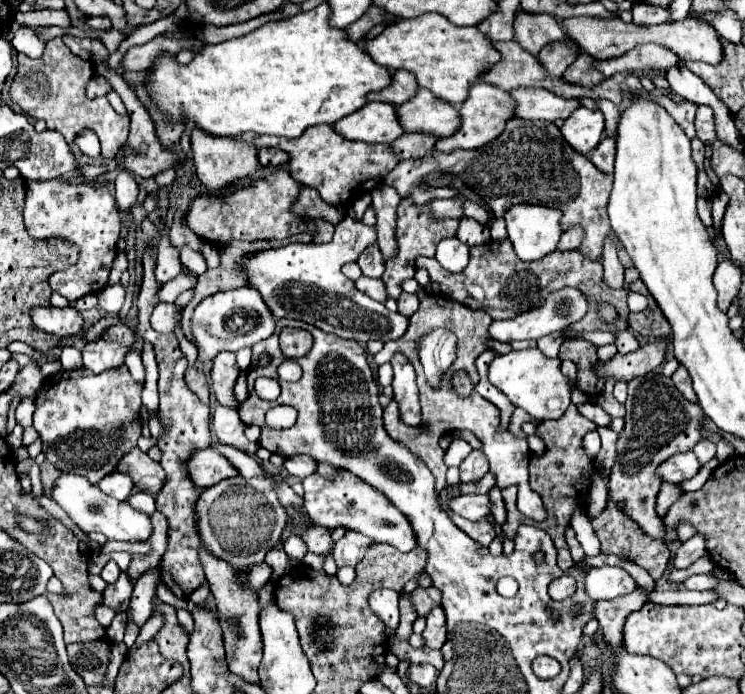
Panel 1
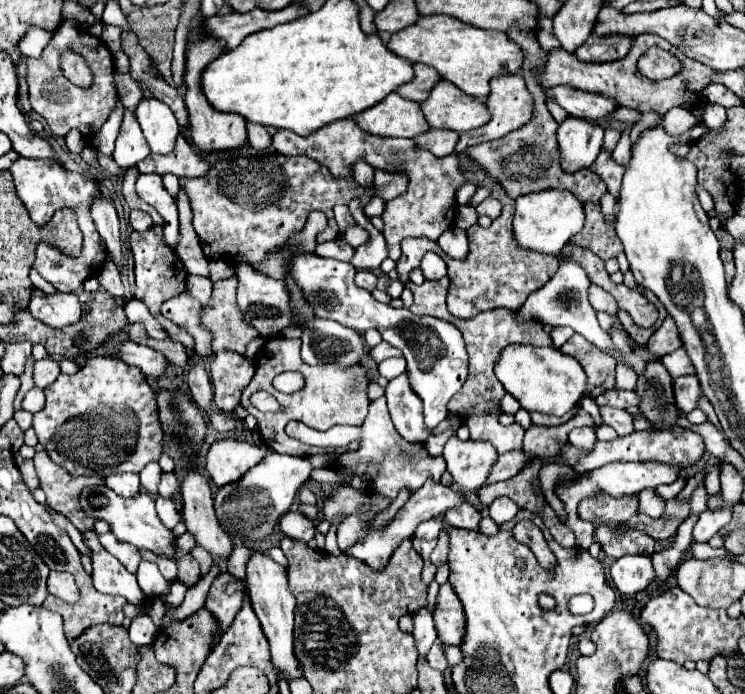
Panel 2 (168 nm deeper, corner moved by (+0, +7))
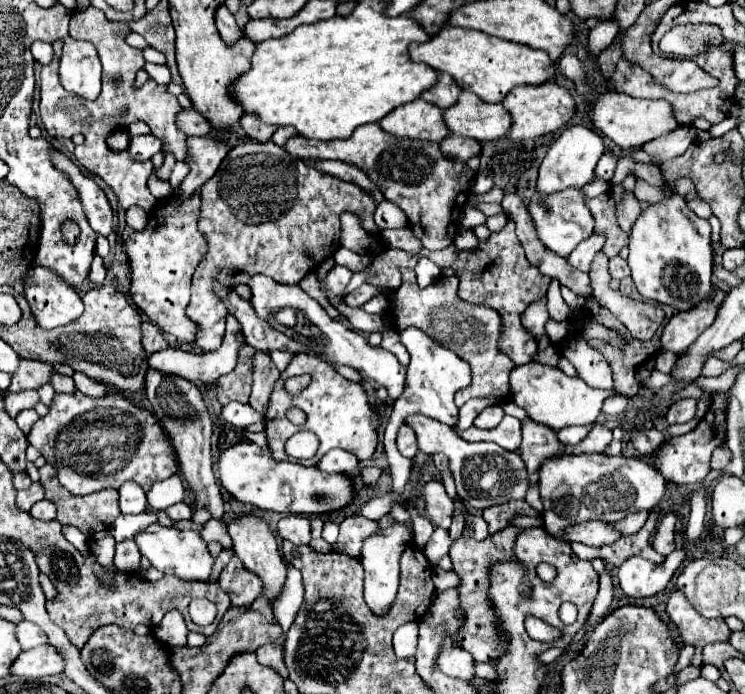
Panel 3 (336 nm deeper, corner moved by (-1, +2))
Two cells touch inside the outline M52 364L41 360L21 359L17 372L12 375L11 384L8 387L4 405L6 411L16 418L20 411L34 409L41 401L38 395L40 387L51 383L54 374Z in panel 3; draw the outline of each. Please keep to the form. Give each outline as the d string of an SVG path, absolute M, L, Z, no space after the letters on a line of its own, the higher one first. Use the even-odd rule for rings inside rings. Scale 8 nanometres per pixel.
M21 359L17 372L12 375L11 384L6 392L38 391L40 387L51 383L51 376L54 373L52 364L41 360Z
M26 390L16 393L6 392L4 405L6 411L15 419L20 411L34 409L40 401L37 390Z

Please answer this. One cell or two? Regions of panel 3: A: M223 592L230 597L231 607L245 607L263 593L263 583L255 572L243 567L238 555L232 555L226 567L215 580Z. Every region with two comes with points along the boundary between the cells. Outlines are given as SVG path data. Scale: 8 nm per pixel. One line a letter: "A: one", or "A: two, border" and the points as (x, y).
A: one

